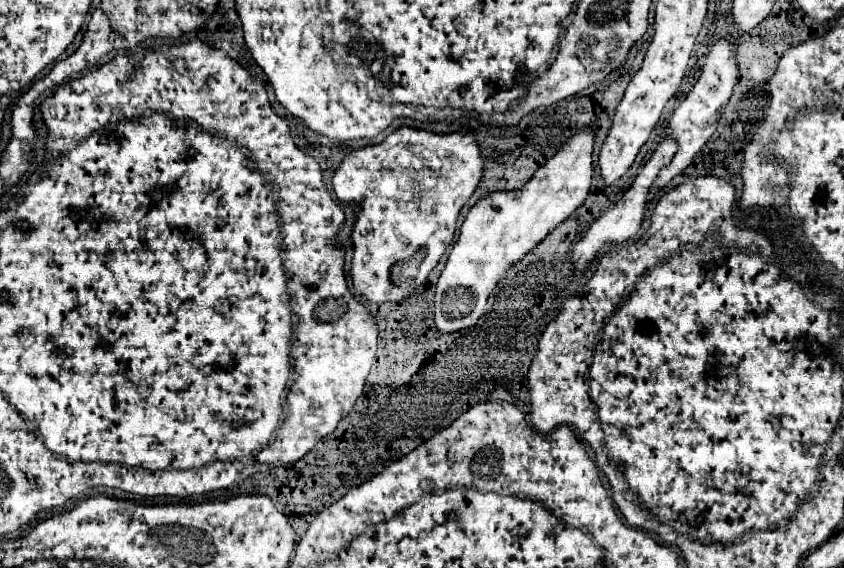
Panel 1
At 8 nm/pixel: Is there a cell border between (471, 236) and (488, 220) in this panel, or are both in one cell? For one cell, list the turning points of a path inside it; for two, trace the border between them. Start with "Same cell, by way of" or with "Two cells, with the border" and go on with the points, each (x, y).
Same cell, by way of (479, 225)

